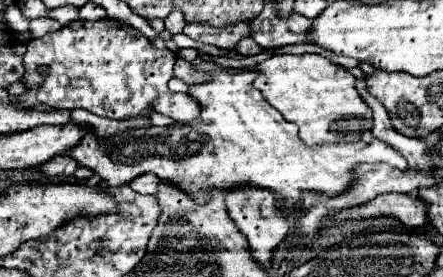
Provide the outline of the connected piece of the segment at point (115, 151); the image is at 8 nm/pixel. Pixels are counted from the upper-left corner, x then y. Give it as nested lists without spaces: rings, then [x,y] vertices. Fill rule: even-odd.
[[[201,57],[193,63],[193,69],[207,75],[205,83],[189,85],[189,93],[201,103],[201,115],[193,123],[137,129],[103,141],[89,133],[77,147],[65,151],[65,155],[93,169],[101,179],[109,181],[111,187],[121,187],[143,173],[155,173],[159,179],[179,183],[197,203],[205,203],[211,187],[231,189],[247,183],[273,189],[287,211],[299,209],[301,191],[319,191],[325,195],[343,193],[351,183],[351,169],[357,163],[391,163],[391,167],[407,169],[407,161],[379,139],[373,139],[373,143],[355,141],[325,147],[301,143],[297,125],[289,123],[275,107],[269,107],[269,101],[253,87],[257,71],[245,69],[241,73],[229,73],[227,67]]]

